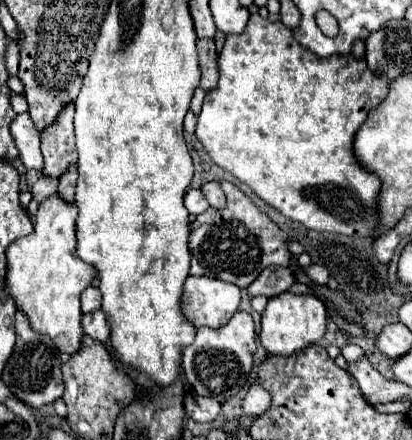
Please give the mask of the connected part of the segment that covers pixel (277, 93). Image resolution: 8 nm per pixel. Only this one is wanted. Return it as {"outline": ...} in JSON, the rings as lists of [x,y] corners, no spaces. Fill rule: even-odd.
{"outline":[[[251,16],[243,34],[229,34],[225,38],[223,50],[219,54],[219,84],[217,84],[217,88],[213,88],[205,96],[195,134],[197,134],[197,140],[203,144],[205,152],[211,156],[211,160],[219,168],[231,172],[235,178],[239,178],[243,184],[247,184],[263,202],[277,208],[283,216],[287,216],[287,218],[291,218],[311,230],[319,230],[319,232],[335,232],[335,234],[347,234],[347,236],[369,236],[369,226],[373,226],[375,198],[377,198],[377,190],[379,190],[381,182],[377,180],[375,174],[365,172],[357,164],[357,160],[353,156],[353,136],[359,130],[361,122],[365,122],[367,110],[377,108],[381,104],[381,100],[385,100],[387,92],[389,92],[389,80],[375,76],[367,68],[365,60],[355,60],[353,56],[349,56],[349,58],[317,58],[317,54],[313,54],[309,48],[301,46],[293,38],[293,32],[287,26],[283,26],[281,22],[273,24],[261,16]]]}

